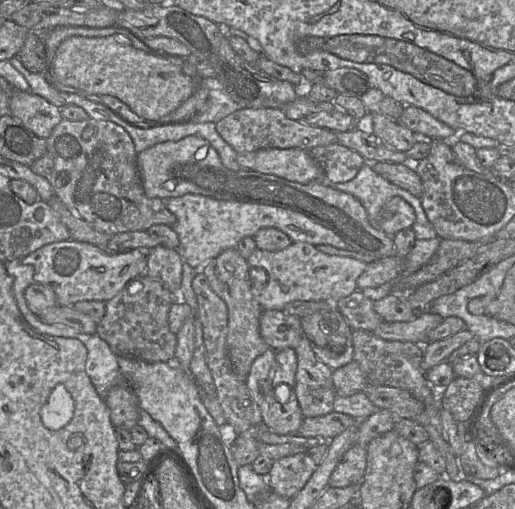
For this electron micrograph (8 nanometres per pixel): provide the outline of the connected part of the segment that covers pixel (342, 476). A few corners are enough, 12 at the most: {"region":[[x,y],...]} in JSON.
{"region":[[353,445],[332,472],[328,486],[361,483],[366,448]]}

